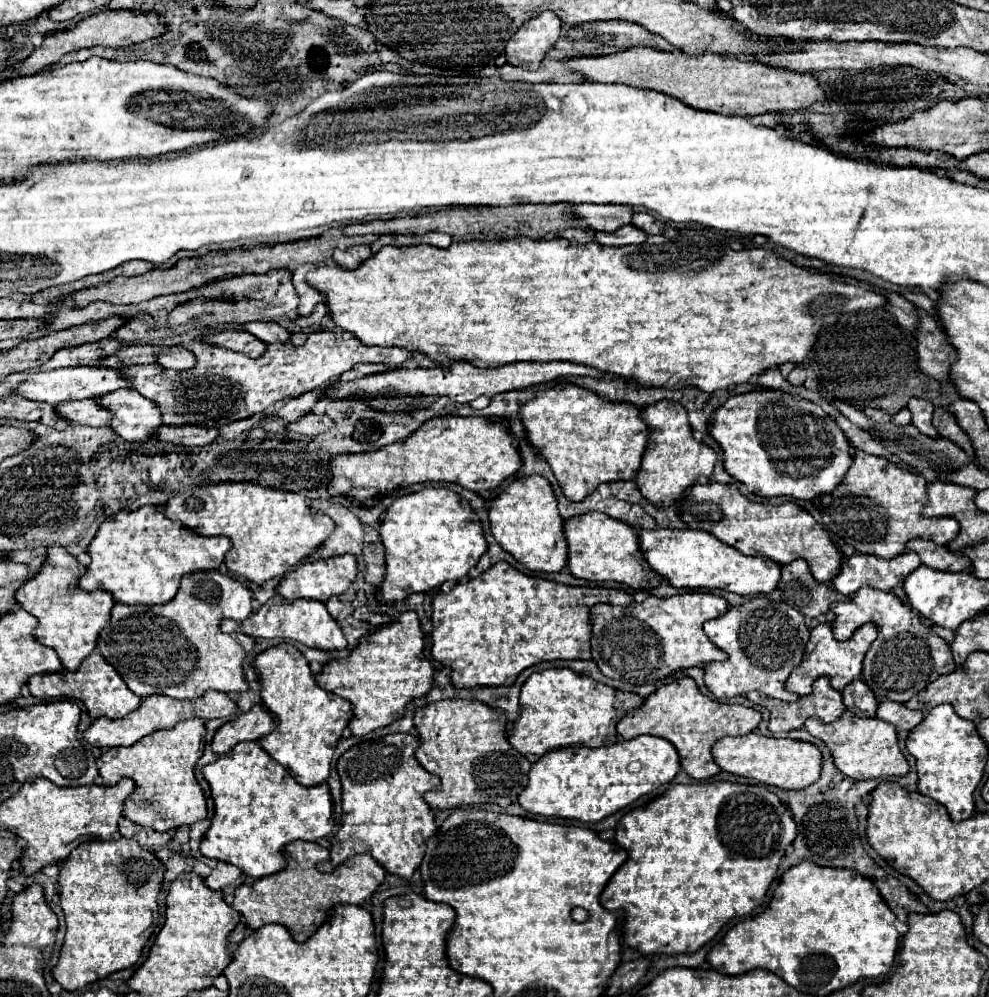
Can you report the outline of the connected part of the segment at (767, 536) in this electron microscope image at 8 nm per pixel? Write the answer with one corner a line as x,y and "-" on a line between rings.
696,483
684,499
678,501
678,515
690,529
702,529
718,537
730,547
736,547
742,555
766,557
778,565
792,563
794,559
806,559
812,577
816,581
832,581
842,565
842,555
830,541
828,533
814,521
810,513
788,501
782,505
766,505
748,501
736,485
722,483

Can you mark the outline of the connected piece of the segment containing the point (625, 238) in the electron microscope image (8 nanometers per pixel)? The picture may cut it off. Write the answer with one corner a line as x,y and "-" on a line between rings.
624,225
622,229
618,229
614,233
596,233
596,237
594,237
594,241
598,241
600,245
614,245
614,247
640,245
646,239
648,239
648,235
634,225

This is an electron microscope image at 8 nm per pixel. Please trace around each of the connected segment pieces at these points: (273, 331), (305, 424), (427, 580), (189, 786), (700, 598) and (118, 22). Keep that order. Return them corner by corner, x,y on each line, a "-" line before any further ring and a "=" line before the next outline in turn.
250,321
242,325
244,331
252,333
254,337
258,337
264,343
290,343
290,333
280,327
278,323
268,323
268,321
=
306,413
296,423
290,423
288,429
296,431
300,435
320,435
332,427
332,419
328,415
314,415
=
426,487
422,491
394,499
394,503
380,515
378,531
386,551
386,573
376,595
380,603
400,601
406,595
426,593
434,587
440,587
446,581
458,581
460,577
466,577
466,573
478,563
480,555
488,549
478,515
470,509
468,501
444,487
=
186,719
172,729
158,729
142,737
132,747
112,747
100,757
100,775
104,785
116,785
120,777
130,777
136,789
124,801
122,815
136,825
154,831
170,831
180,825
192,825
206,817
206,799
194,777
194,765
204,751
206,727
200,719
=
684,593
674,597
654,597
648,595
642,603
632,603
628,607
616,607
616,605
594,605
590,609
590,625
592,625
592,661
598,665
604,677
610,679
622,679
630,681
634,685
654,683
658,679
664,679
680,669
688,667
702,667
710,661
726,661
726,653
716,649
716,645
710,643
710,639
702,631
702,623
714,617
720,617
728,611
728,601
724,597
712,595
712,593
=
100,11
96,15
82,19
74,29
46,35
44,43
38,49
34,49
34,53
18,67
18,71
24,75
34,75
46,67
52,67
70,51
78,51
84,47
90,49
96,45
118,49
118,47
128,47
134,43
142,43
142,41
154,39
154,37
160,37
160,33
164,33
164,23
158,19
158,15
154,11

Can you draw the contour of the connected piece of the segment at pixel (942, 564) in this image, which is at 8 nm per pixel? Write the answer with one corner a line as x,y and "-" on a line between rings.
912,539
906,545
908,551
914,551
920,555
922,565
938,569
938,571
970,571
970,561
968,557
952,553
944,545
934,545
932,541
926,539

